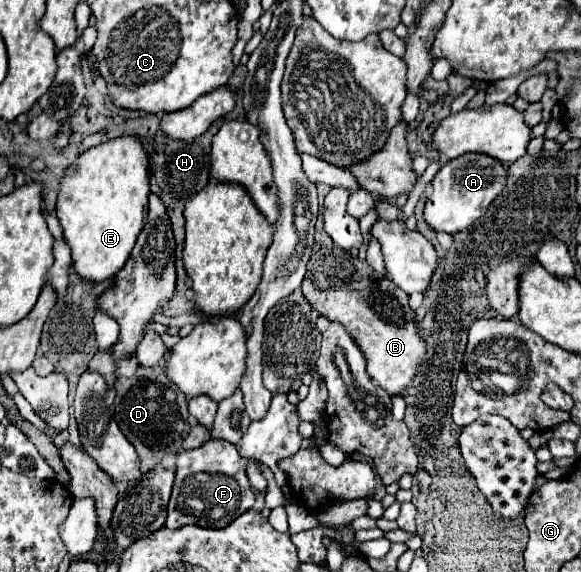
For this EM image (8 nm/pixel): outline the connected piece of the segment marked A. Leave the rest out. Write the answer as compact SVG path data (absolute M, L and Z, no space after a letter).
M466 154L446 162L432 180L432 192L424 204L424 220L434 232L456 234L472 226L506 186L506 166L484 154Z

